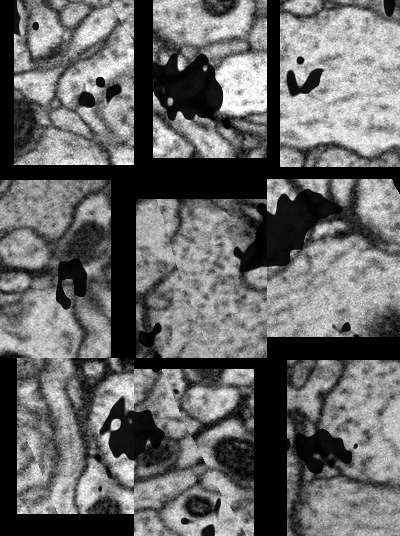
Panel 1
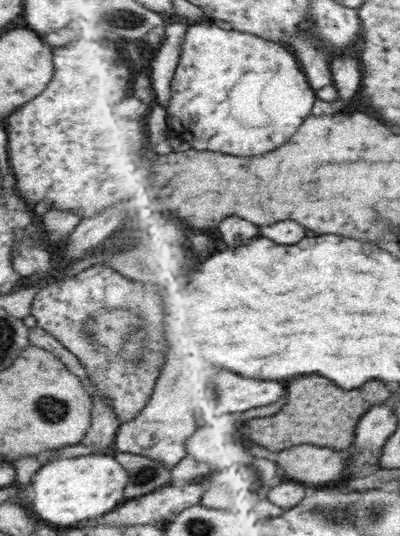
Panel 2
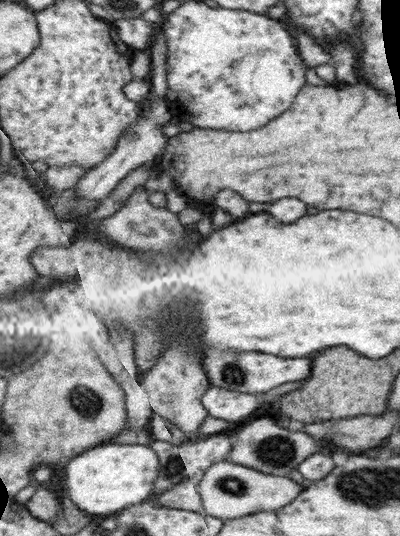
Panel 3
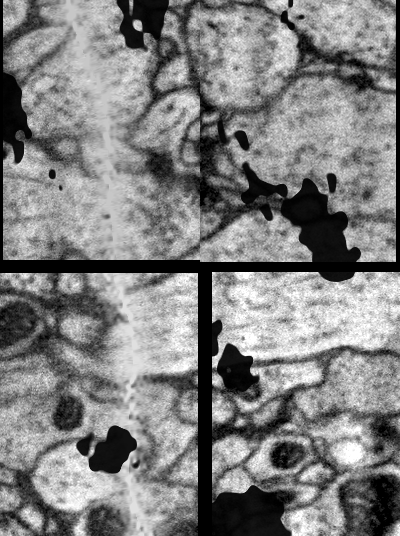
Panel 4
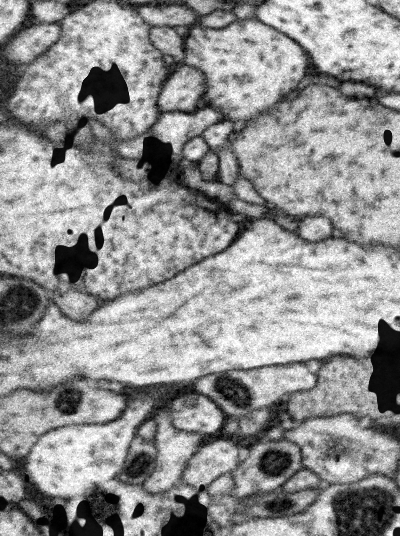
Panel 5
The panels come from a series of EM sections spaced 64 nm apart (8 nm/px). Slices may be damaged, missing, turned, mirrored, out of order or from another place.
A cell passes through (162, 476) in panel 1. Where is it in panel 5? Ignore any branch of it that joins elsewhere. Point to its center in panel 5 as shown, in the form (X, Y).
(220, 458)

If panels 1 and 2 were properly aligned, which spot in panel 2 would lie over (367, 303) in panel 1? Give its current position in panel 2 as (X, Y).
(366, 184)

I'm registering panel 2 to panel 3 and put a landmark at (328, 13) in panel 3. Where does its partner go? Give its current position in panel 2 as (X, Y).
(336, 39)

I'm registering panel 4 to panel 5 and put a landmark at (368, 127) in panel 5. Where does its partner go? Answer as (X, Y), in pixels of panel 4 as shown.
(362, 111)

